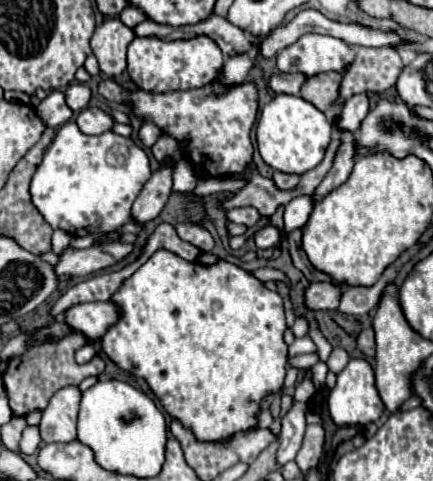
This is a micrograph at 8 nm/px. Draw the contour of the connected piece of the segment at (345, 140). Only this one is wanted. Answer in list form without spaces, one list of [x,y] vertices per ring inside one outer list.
[[[336,128],[336,132],[338,132],[338,138],[340,138],[340,146],[338,146],[338,152],[334,156],[334,164],[332,164],[330,172],[326,174],[322,184],[314,190],[314,200],[320,200],[322,196],[326,196],[334,188],[338,188],[340,184],[344,184],[348,180],[350,172],[352,172],[352,166],[354,166],[354,154],[356,154],[354,132],[340,130],[340,128]]]

